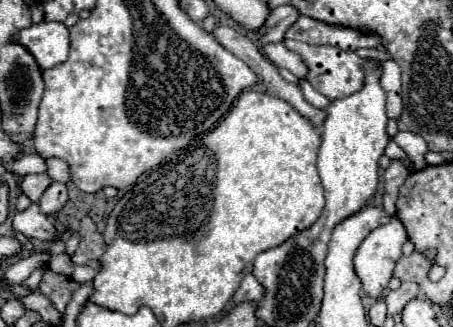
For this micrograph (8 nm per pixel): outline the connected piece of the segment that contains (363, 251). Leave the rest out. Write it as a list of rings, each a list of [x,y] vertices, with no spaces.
[[[394,215],[390,223],[374,229],[358,247],[354,269],[370,297],[380,297],[388,287],[394,265],[402,257],[402,245],[406,241],[406,229]]]

